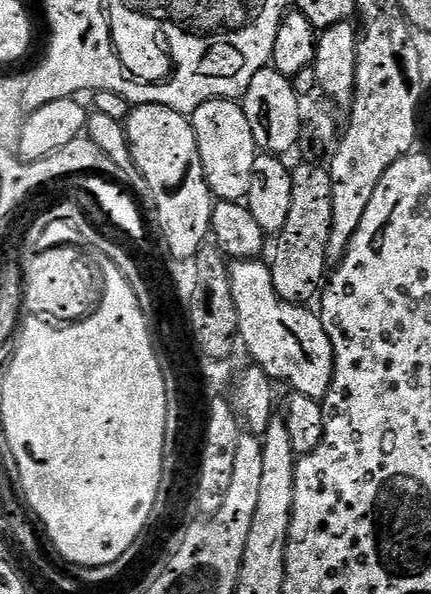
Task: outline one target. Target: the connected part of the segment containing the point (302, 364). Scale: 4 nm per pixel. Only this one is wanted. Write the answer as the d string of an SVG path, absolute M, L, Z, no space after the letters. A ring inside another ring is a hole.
M261 259L240 260L230 265L232 298L236 298L238 335L250 360L263 368L274 382L283 380L290 390L321 402L332 386L334 351L317 311L282 300L276 294L269 263Z

